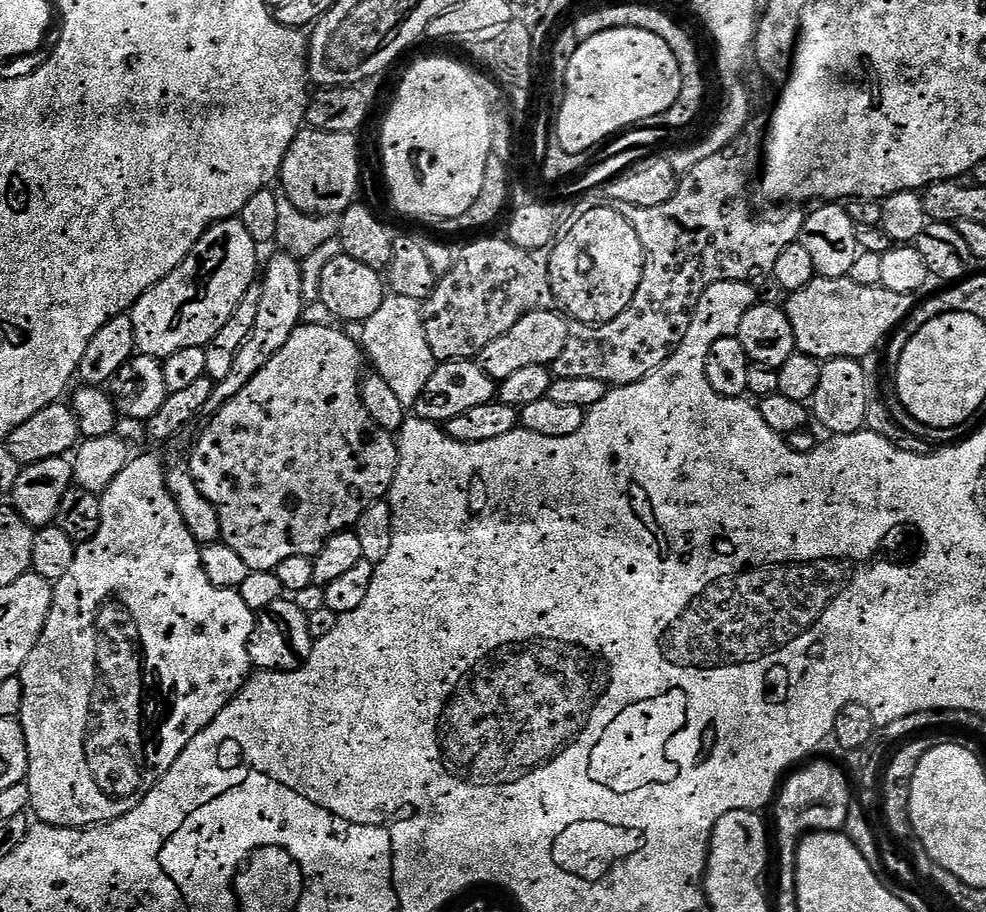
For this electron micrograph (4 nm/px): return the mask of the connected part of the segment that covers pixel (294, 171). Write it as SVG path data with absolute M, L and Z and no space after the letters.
M317 128L301 130L280 167L278 184L284 187L283 195L306 214L339 217L359 197L360 144L356 139L353 134L330 134Z

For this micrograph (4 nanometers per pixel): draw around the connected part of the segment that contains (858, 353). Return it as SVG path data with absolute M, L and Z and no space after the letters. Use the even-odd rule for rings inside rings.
M817 275L815 280L802 286L802 290L791 293L787 299L786 311L790 318L790 326L794 326L797 349L821 362L838 358L863 361L864 356L870 355L899 324L903 325L907 321L918 303L916 296L894 294L894 290L886 290L879 286L862 286L848 276L826 278L822 275Z

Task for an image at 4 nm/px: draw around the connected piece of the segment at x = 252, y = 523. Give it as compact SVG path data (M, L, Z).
M301 323L299 328L290 334L290 342L250 378L250 382L241 392L234 394L222 410L218 410L207 421L204 433L196 440L192 448L192 464L190 471L194 482L198 482L198 490L206 494L206 498L218 510L218 522L220 523L220 540L235 550L242 562L246 562L250 572L275 572L278 562L295 556L316 557L322 550L322 546L334 534L355 529L358 518L362 518L362 510L370 506L375 500L383 500L387 497L388 491L392 489L392 483L396 477L396 464L400 460L400 449L393 433L388 432L366 410L366 406L360 397L360 386L362 377L365 375L366 356L361 345L351 340L344 332L331 328L328 324Z

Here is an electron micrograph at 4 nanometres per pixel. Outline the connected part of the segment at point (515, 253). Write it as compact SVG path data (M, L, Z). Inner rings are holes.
M492 236L489 240L476 240L473 244L468 244L464 249L459 249L454 266L450 270L450 274L439 277L436 281L436 289L434 294L430 294L428 300L423 301L424 309L424 326L426 332L426 340L429 342L430 350L436 356L437 361L447 362L450 360L472 360L479 357L482 350L486 350L486 346L490 346L490 342L494 342L494 338L502 338L502 334L506 334L506 330L510 330L510 326L514 326L526 314L537 310L544 310L553 303L552 280L548 277L548 257L547 251L528 252L524 248L514 246L512 241L507 238Z

